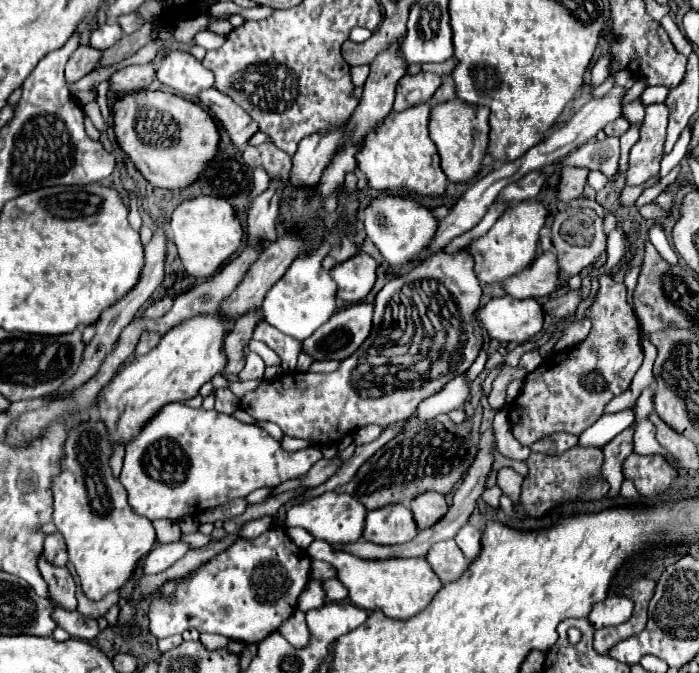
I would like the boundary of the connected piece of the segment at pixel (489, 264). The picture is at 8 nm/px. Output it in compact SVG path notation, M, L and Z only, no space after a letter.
M526 200L510 204L496 224L480 238L472 240L466 250L474 258L474 272L480 282L502 282L512 274L518 274L536 258L538 232L546 222L546 208L538 200Z

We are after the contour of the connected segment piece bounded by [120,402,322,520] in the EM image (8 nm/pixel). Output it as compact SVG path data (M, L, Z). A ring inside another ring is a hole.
M172 402L126 446L120 482L128 492L130 506L140 516L178 520L206 506L202 502L210 502L214 508L258 488L298 478L320 458L322 452L314 446L288 452L260 426L244 424L216 410L194 410L182 402Z

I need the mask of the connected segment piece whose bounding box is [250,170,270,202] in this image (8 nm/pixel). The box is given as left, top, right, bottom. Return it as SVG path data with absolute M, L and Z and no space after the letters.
M254 170L254 188L250 192L250 202L254 202L254 198L258 198L266 188L268 188L270 180L266 176L264 170Z

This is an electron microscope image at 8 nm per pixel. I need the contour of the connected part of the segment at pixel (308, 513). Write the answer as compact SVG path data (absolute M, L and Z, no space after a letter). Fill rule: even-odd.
M326 492L322 496L316 496L312 500L306 500L302 504L288 508L284 516L284 528L300 526L308 530L316 540L326 540L330 544L352 544L352 542L358 542L358 538L362 536L364 518L366 518L366 508L356 498L346 494Z

